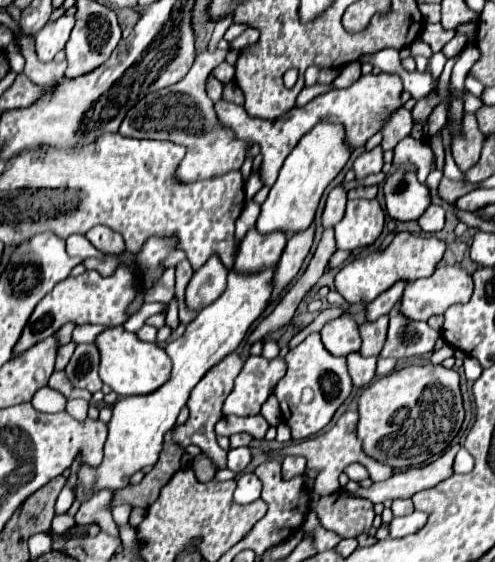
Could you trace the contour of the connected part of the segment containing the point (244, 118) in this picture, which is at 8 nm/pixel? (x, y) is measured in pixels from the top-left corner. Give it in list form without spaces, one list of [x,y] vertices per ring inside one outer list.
[[[366,74],[360,76],[350,88],[344,90],[328,90],[316,98],[312,98],[306,106],[302,108],[294,108],[294,114],[288,112],[276,120],[262,120],[262,118],[252,118],[242,106],[236,106],[232,102],[216,102],[216,116],[218,122],[232,130],[234,136],[246,144],[258,144],[260,152],[262,152],[262,166],[260,166],[260,180],[266,186],[272,186],[276,182],[278,170],[282,166],[282,162],[286,160],[286,156],[292,152],[292,148],[298,144],[298,140],[310,132],[316,124],[320,122],[332,122],[332,124],[340,124],[346,130],[346,144],[350,150],[362,148],[366,144],[366,140],[370,136],[374,136],[384,118],[402,106],[400,102],[400,92],[402,92],[402,80],[396,74]]]

